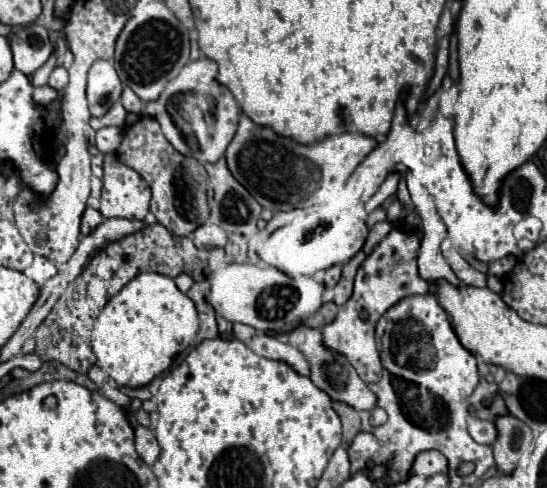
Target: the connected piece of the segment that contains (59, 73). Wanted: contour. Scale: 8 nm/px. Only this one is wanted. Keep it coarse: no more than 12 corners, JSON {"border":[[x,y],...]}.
{"border":[[56,67],[48,79],[54,91],[68,83],[68,71]]}

